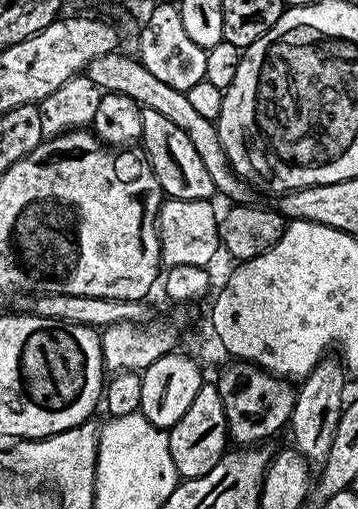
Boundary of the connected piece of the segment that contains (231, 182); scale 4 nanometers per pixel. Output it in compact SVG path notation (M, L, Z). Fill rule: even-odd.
M116 50L101 57L95 57L87 68L87 74L91 81L101 88L102 92L131 97L131 101L135 101L142 109L155 109L155 113L160 113L162 117L167 117L167 121L179 125L179 129L183 129L183 133L187 133L191 145L195 145L195 149L199 152L203 166L207 169L208 175L211 176L214 192L218 196L226 195L230 199L228 201L230 204L248 204L250 202L250 184L240 179L227 161L227 153L223 153L223 145L219 141L216 122L196 112L191 106L191 101L187 101L184 91L171 89L171 85L166 85L164 81L156 79L143 66L140 59L132 54L129 54L130 56L121 54L120 50Z

